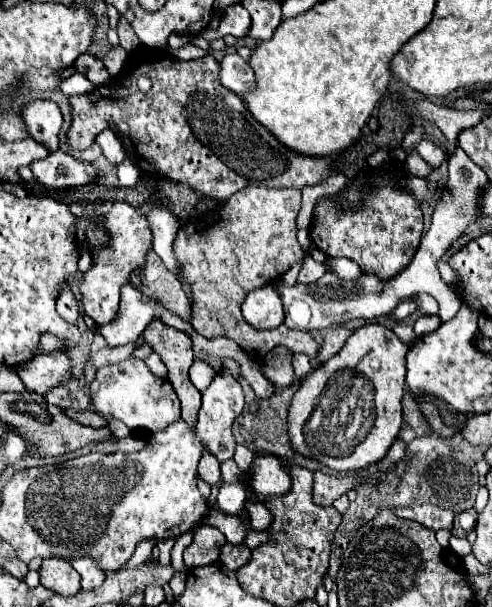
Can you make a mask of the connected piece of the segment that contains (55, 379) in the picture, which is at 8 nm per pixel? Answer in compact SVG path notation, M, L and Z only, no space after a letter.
M37 354L31 362L17 366L17 372L27 390L45 394L71 380L71 358L67 354Z

